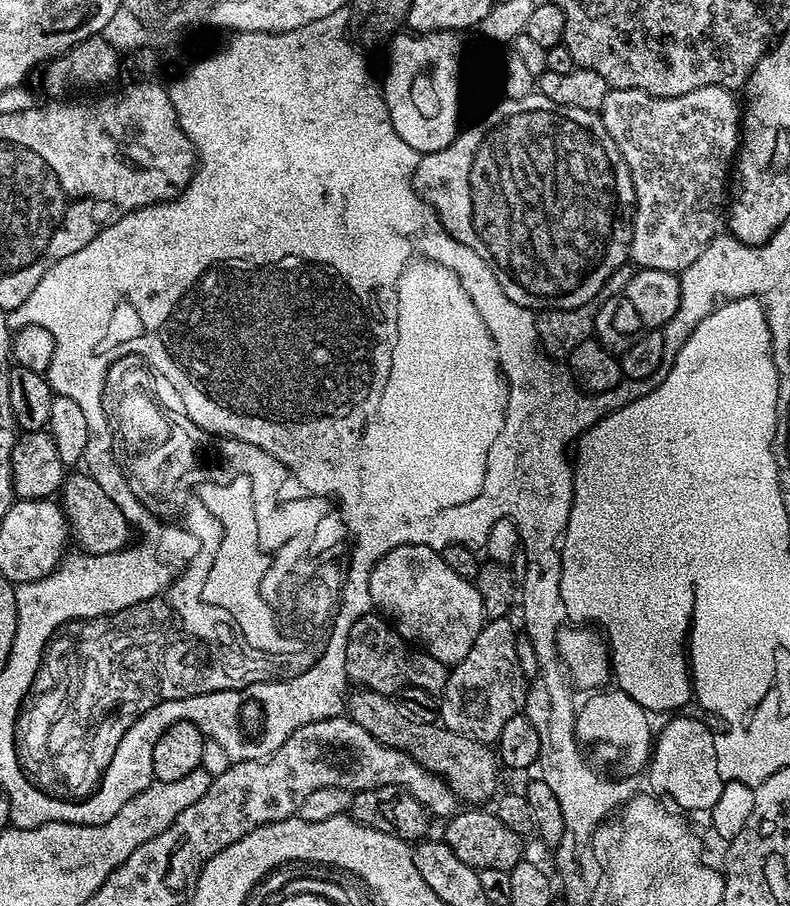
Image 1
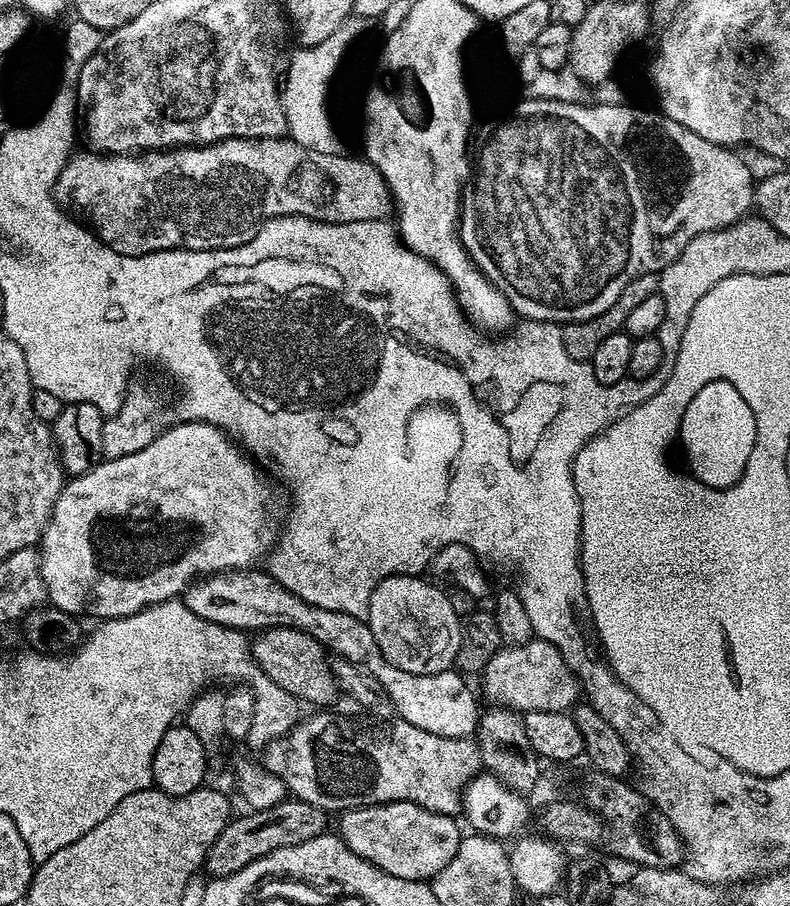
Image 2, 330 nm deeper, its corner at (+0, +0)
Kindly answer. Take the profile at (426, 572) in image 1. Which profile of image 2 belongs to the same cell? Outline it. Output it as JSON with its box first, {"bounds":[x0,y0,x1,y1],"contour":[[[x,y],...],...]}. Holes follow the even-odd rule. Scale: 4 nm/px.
{"bounds":[368,575,461,674],"contour":[[[423,575],[388,576],[370,594],[370,610],[368,611],[368,625],[374,634],[374,642],[378,642],[378,650],[398,670],[406,670],[410,674],[438,674],[447,672],[455,665],[460,641],[461,617],[454,612],[450,604],[450,596],[439,583],[431,579],[423,580]]]}

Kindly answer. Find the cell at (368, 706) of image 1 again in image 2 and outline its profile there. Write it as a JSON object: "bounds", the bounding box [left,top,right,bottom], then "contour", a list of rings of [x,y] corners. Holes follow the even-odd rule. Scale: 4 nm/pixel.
{"bounds":[250,628,338,706],"contour":[[[270,628],[257,636],[260,637],[251,641],[250,651],[257,666],[264,671],[266,678],[270,678],[270,682],[282,686],[282,690],[286,690],[305,705],[332,706],[328,704],[335,702],[338,689],[330,656],[313,636],[293,628]]]}

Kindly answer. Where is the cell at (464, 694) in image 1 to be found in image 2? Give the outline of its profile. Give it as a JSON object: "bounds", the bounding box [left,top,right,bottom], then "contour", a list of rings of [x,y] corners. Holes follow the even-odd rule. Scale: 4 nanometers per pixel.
{"bounds":[482,638,582,714],"contour":[[[539,638],[530,639],[525,644],[501,647],[484,667],[482,679],[489,705],[513,708],[521,714],[538,710],[568,712],[582,696],[580,681],[569,670],[560,651]]]}

